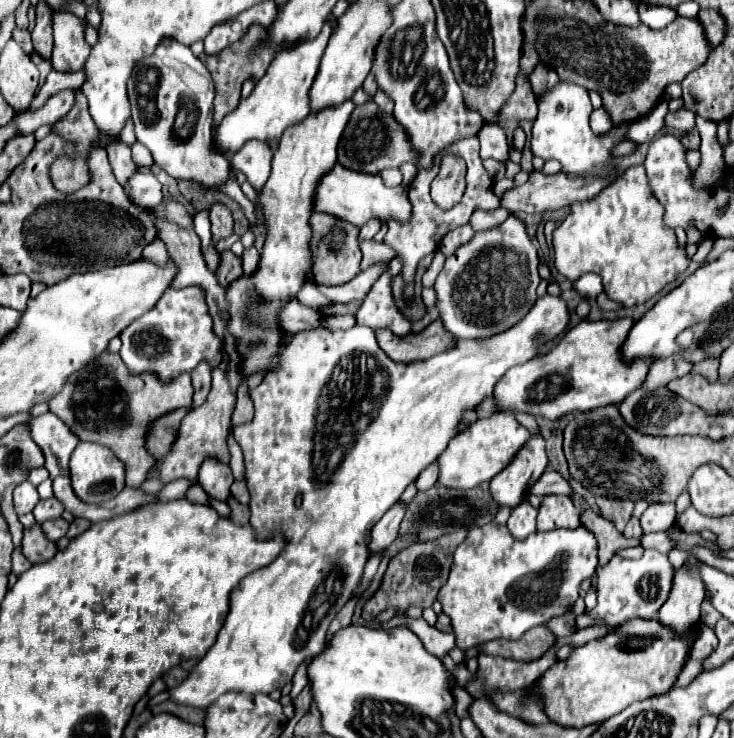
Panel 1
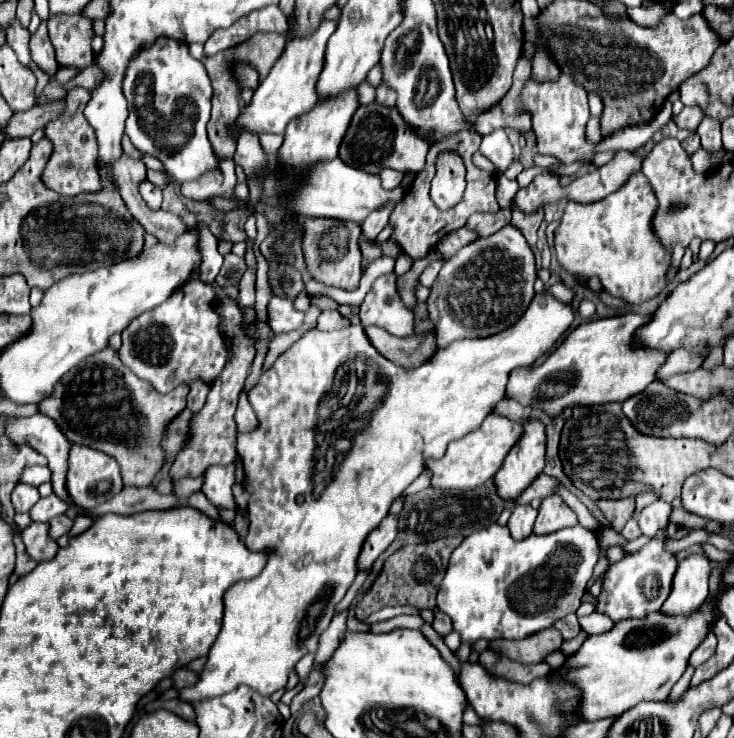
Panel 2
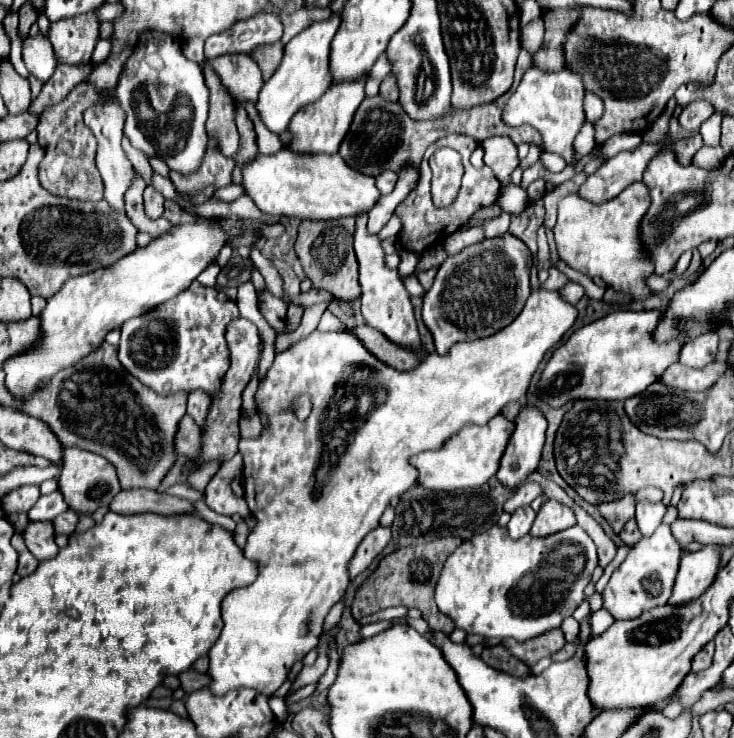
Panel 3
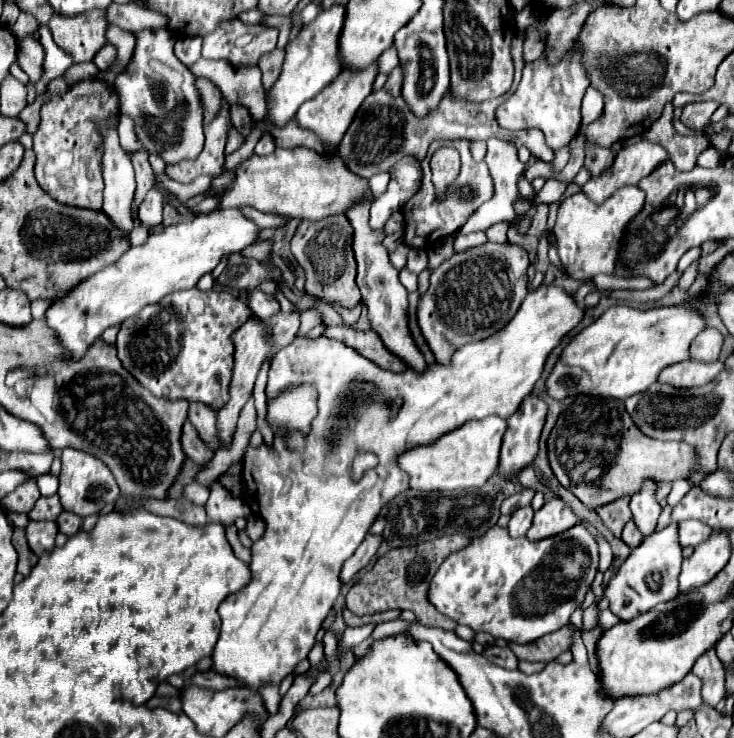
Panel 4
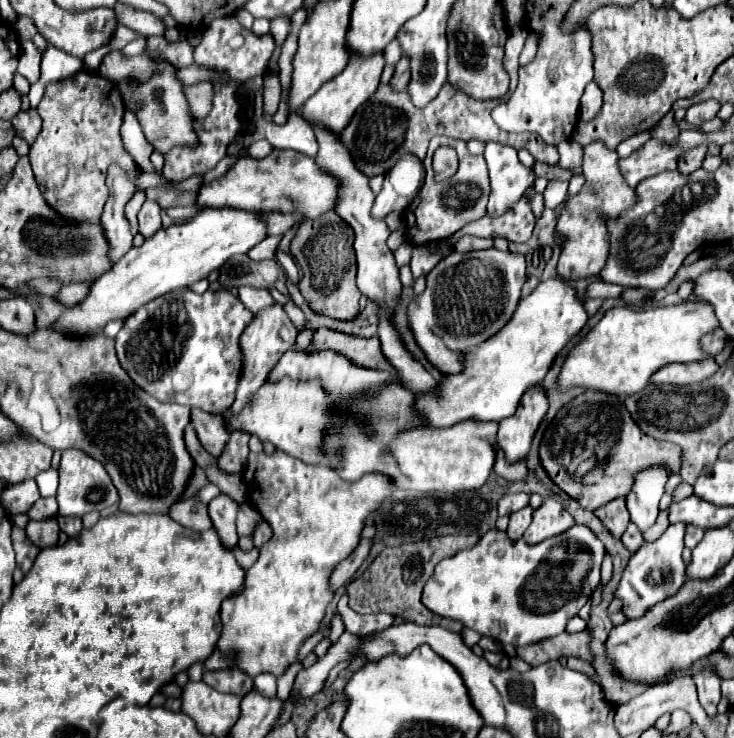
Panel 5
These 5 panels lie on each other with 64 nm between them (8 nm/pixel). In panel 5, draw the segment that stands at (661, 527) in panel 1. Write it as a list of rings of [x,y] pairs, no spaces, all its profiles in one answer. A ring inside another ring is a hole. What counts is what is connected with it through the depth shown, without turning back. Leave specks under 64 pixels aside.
[[[656,466],[636,474],[636,482],[632,492],[626,496],[626,506],[632,516],[632,522],[640,528],[640,532],[654,526],[658,518],[658,502],[664,494],[664,482],[668,478],[668,470]]]

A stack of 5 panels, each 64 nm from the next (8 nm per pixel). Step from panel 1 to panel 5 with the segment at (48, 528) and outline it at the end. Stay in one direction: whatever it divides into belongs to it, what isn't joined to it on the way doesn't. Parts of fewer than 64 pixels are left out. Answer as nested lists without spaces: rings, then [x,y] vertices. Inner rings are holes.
[[[56,516],[56,520],[60,524],[60,530],[66,532],[70,538],[82,530],[82,520],[76,516]]]

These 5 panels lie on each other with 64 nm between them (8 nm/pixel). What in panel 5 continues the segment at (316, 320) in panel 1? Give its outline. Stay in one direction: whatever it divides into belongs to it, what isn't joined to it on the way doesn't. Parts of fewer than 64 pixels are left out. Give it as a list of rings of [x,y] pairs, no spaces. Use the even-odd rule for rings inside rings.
[[[242,286],[238,290],[238,298],[254,314],[260,312],[260,308],[268,308],[268,304],[276,304],[268,290],[256,290],[256,288],[250,288],[250,286]]]

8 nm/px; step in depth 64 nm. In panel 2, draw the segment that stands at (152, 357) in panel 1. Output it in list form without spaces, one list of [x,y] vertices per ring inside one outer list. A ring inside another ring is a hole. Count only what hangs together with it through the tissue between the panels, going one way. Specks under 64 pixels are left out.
[[[192,280],[178,288],[164,304],[156,306],[152,312],[140,314],[122,332],[120,360],[138,378],[154,384],[158,392],[170,392],[182,382],[204,380],[212,382],[224,368],[228,360],[228,350],[224,338],[218,330],[218,314],[212,308],[214,290],[210,284]]]

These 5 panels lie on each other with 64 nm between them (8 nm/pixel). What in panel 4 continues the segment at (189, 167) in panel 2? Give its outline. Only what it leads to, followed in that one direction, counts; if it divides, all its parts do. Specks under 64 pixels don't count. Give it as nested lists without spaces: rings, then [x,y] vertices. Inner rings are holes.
[[[142,30],[136,36],[136,50],[126,66],[126,70],[116,78],[114,92],[120,100],[120,114],[126,114],[134,120],[134,132],[138,142],[146,152],[158,154],[166,164],[176,164],[180,160],[196,160],[204,148],[204,120],[200,94],[196,92],[196,76],[192,70],[182,64],[174,54],[174,34],[170,30]]]

